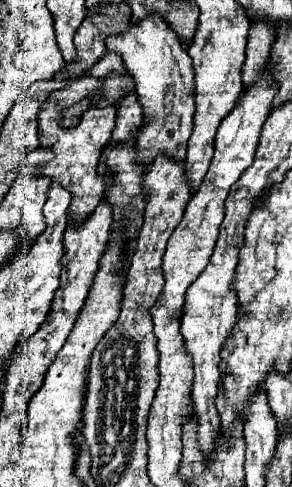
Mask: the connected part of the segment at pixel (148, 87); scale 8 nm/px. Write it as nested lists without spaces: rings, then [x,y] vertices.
[[[150,16],[138,26],[130,24],[124,36],[108,38],[106,46],[122,56],[124,66],[132,72],[140,104],[144,104],[144,132],[140,132],[140,140],[136,142],[136,148],[140,148],[140,162],[150,164],[158,152],[184,160],[196,104],[194,68],[186,48],[176,40],[176,34],[164,20],[160,20],[160,16]]]

